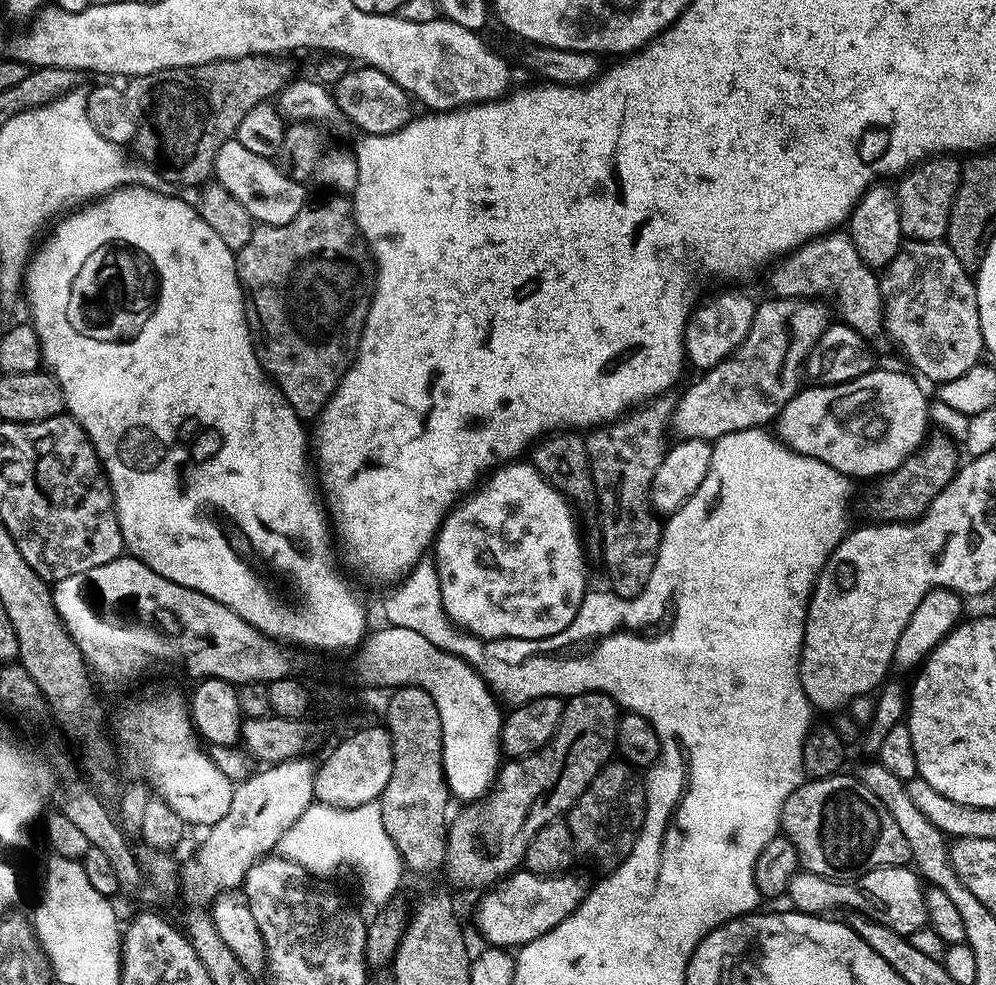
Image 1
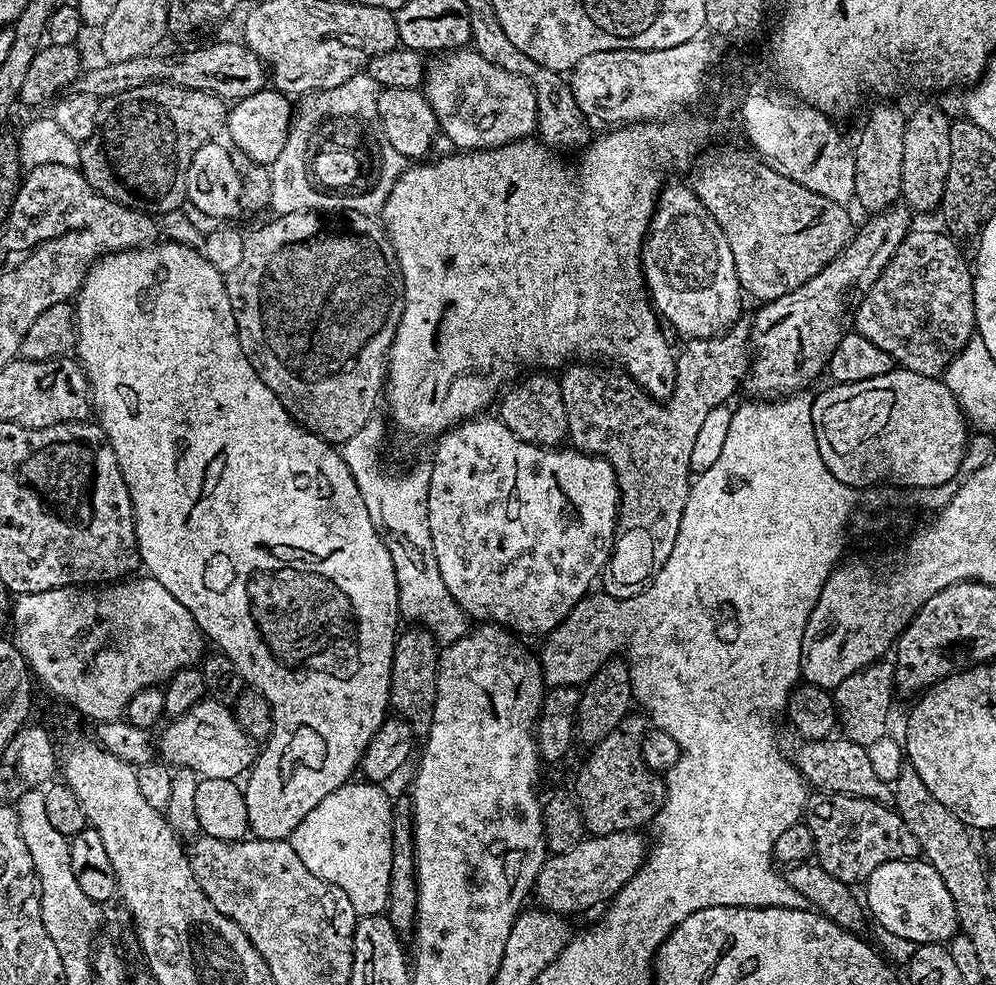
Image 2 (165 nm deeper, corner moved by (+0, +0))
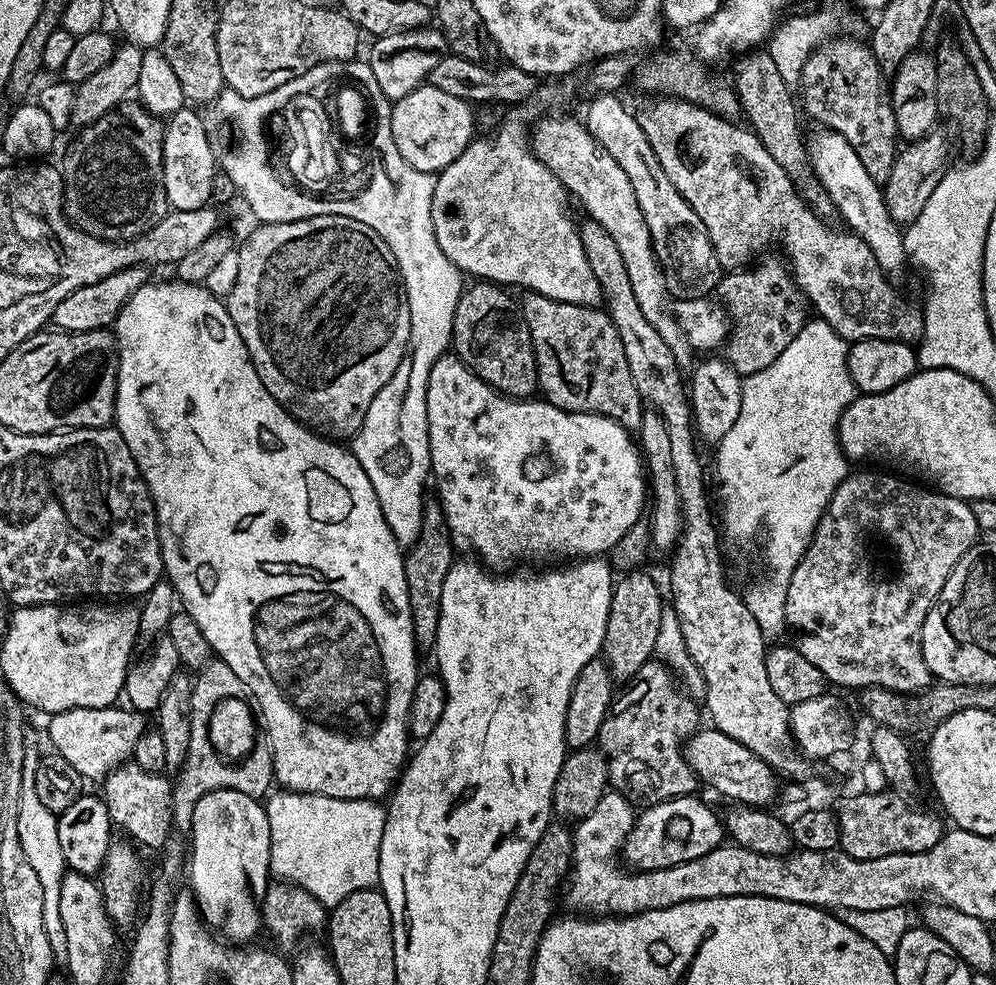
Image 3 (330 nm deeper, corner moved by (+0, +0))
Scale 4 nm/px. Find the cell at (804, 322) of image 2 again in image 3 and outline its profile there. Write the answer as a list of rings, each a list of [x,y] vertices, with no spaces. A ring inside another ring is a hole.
[[[933,130],[920,140],[905,143],[897,151],[896,161],[882,185],[884,201],[894,218],[894,222],[901,226],[907,226],[922,214],[922,209],[926,207],[926,201],[930,199],[930,194],[934,194],[934,186],[942,182],[945,172],[950,167],[948,161],[948,136],[941,130]]]

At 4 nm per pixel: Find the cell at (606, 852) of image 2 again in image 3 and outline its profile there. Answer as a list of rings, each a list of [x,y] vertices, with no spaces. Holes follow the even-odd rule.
[[[699,795],[683,796],[666,802],[647,805],[637,815],[622,849],[622,860],[629,869],[637,872],[662,870],[702,858],[714,848],[725,843],[726,829],[721,817],[708,804],[699,800]]]

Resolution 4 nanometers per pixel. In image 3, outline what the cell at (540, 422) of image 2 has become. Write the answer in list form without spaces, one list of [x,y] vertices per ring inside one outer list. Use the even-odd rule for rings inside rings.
[[[491,282],[469,283],[461,292],[458,306],[454,310],[450,348],[466,367],[474,370],[474,374],[478,374],[478,378],[482,378],[482,382],[486,382],[494,390],[498,390],[504,396],[528,398],[537,391],[539,385],[536,355],[528,323],[520,315],[517,297],[512,297],[508,292],[511,291],[507,287]]]

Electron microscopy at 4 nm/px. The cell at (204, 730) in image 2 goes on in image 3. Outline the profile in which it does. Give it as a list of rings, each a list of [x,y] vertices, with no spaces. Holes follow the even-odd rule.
[[[119,707],[111,708],[71,708],[57,712],[48,724],[48,740],[53,744],[55,755],[66,758],[74,770],[85,781],[103,781],[108,773],[119,768],[131,757],[136,738],[145,731],[145,717],[135,710],[119,712]]]

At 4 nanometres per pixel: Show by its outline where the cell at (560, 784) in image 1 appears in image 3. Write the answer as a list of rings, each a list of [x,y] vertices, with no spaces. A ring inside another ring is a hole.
[[[645,570],[623,573],[612,585],[610,614],[606,622],[606,638],[602,659],[608,663],[613,681],[630,682],[646,661],[653,659],[658,642],[658,630],[662,626],[662,614],[666,604],[660,597],[656,580]]]

